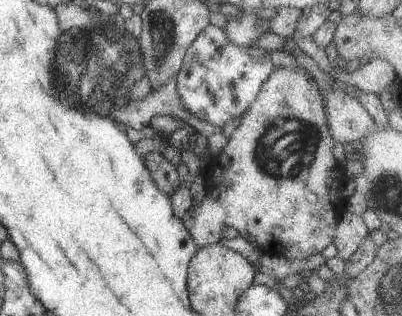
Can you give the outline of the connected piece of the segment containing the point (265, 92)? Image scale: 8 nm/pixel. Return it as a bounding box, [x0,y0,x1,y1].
[183,65,347,260]

